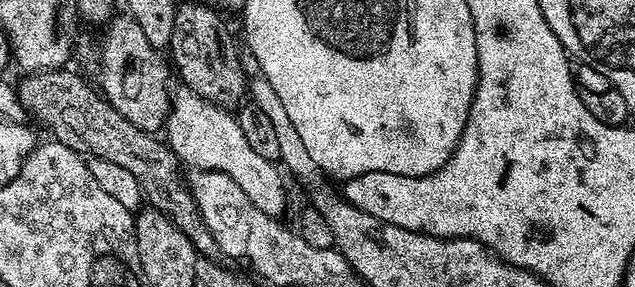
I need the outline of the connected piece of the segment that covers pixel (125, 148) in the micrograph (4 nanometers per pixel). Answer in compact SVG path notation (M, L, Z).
M68 70L25 74L24 80L18 83L20 104L24 106L25 112L31 118L33 115L52 134L49 136L55 142L64 143L85 157L114 161L114 165L122 165L122 169L134 173L147 206L170 217L170 221L174 221L174 225L178 225L178 229L190 237L194 249L201 256L215 256L217 250L214 237L200 216L195 194L190 190L182 171L180 175L180 158L163 138L130 125L130 121L126 121L118 109L111 107L93 84L91 87L82 76Z

